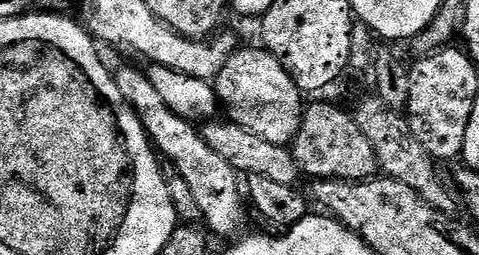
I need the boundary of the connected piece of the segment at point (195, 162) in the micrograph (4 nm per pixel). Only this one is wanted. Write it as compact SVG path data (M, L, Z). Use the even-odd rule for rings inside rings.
M122 68L117 74L114 74L114 79L118 90L121 91L126 102L131 105L142 122L153 147L163 157L165 155L167 163L174 165L182 174L182 178L189 183L190 190L197 199L203 223L207 224L205 227L220 238L237 237L246 222L245 212L248 211L248 208L242 195L241 183L240 186L238 184L239 175L233 167L217 152L211 150L193 123L176 116L170 110L166 102L159 96L154 84L142 70L140 72L134 68Z

